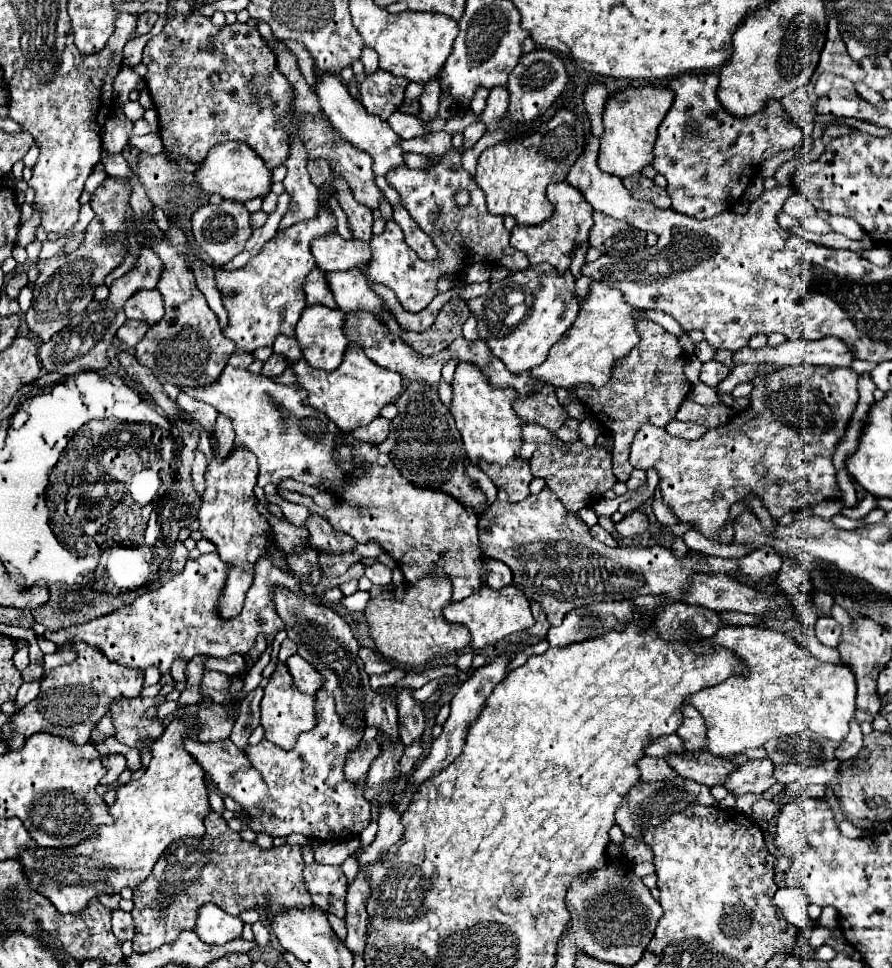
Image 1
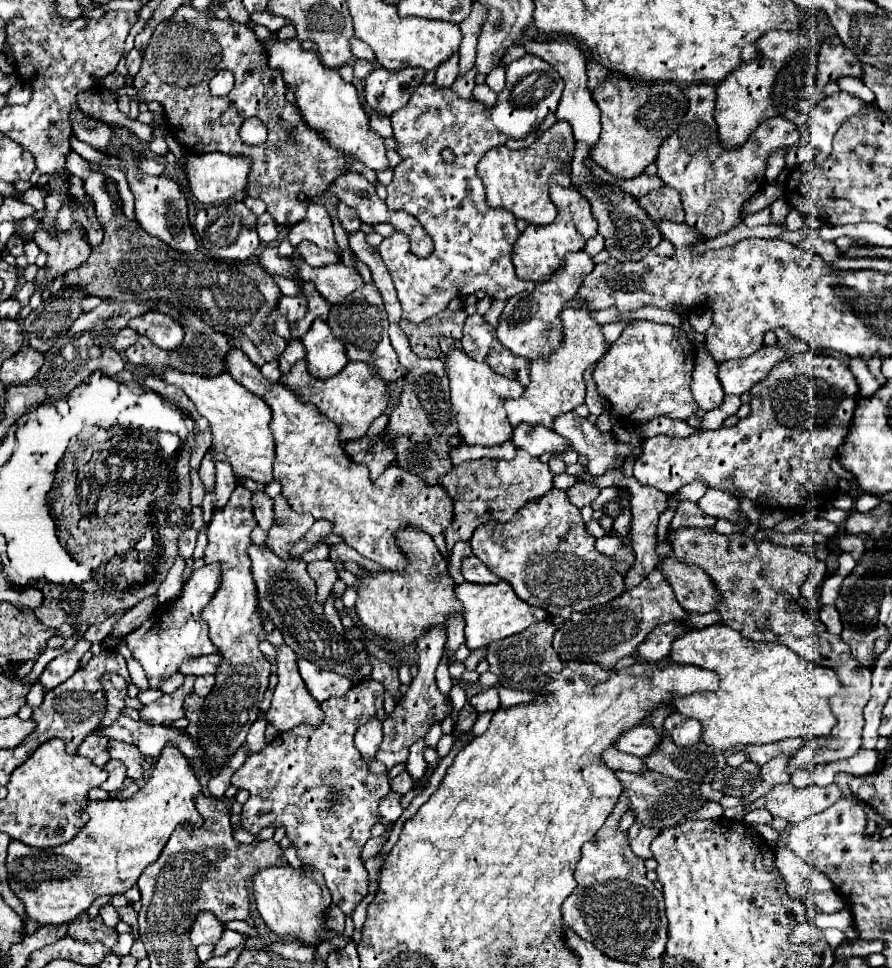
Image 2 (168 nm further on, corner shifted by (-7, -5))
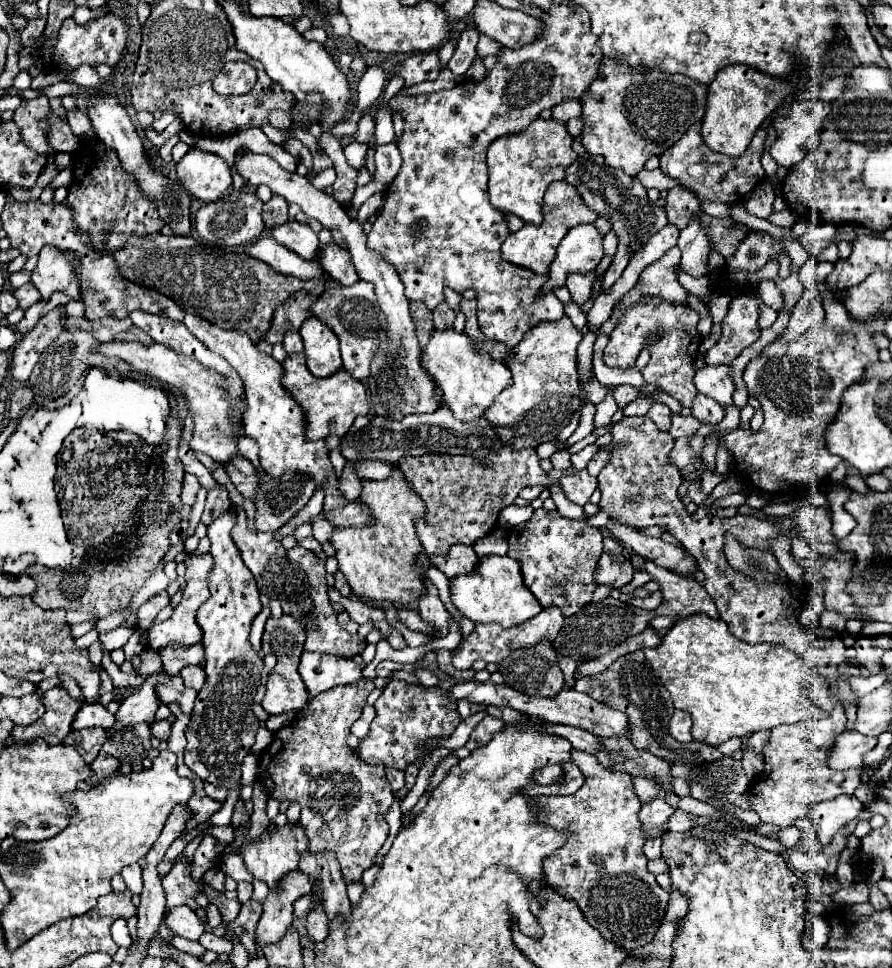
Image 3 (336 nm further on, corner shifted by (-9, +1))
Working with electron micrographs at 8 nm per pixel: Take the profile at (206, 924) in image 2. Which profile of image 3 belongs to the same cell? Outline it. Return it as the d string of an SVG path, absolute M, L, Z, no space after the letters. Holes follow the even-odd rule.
M178 906L178 908L170 908L164 914L164 924L174 932L180 934L188 940L198 940L204 932L204 926L200 922L200 918L196 916L196 912L190 906Z

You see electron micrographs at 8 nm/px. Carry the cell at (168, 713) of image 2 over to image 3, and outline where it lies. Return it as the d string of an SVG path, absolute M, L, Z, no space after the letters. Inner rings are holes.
M154 674L150 676L140 690L136 690L132 696L128 696L118 712L114 714L116 716L116 726L114 730L126 726L126 724L138 724L138 722L152 722L154 720L154 712L158 708L158 696L154 692L154 684L160 684L168 680L168 676L162 676L162 674Z

